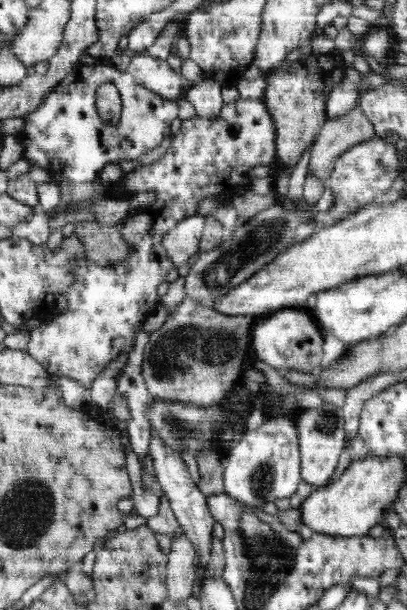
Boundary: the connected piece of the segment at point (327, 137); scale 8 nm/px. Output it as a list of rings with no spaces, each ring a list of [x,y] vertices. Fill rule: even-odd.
[[[359,103],[340,118],[328,118],[314,140],[307,171],[329,186],[328,180],[335,159],[350,146],[370,139],[375,134],[371,121],[361,110]]]

